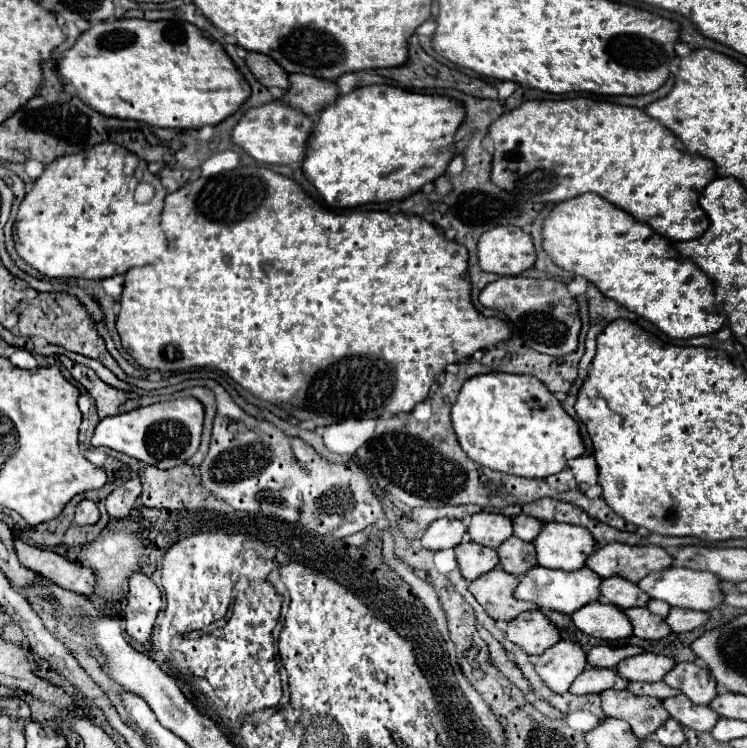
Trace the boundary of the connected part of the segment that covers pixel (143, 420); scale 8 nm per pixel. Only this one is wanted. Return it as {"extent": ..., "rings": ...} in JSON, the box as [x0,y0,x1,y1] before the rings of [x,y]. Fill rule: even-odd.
{"extent":[90,397,204,469],"rings":[[[194,397],[172,399],[166,403],[156,403],[134,409],[130,413],[102,419],[96,425],[90,443],[94,447],[110,447],[114,451],[122,451],[158,469],[170,469],[186,463],[196,453],[202,435],[202,421],[204,421],[204,407],[198,399]]]}

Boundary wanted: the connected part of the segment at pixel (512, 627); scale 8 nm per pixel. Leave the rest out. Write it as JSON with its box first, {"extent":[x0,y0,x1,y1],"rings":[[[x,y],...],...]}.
{"extent":[506,611,560,655],"rings":[[[524,611],[508,623],[506,639],[528,655],[540,655],[560,641],[560,633],[540,611]]]}

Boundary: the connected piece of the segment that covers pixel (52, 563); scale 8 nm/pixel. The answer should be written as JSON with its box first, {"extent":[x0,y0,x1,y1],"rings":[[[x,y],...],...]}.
{"extent":[14,539,94,597],"rings":[[[14,539],[14,549],[16,549],[16,555],[24,567],[36,571],[38,575],[56,583],[58,587],[74,591],[84,597],[88,597],[92,593],[94,573],[90,567],[70,563],[66,557],[62,557],[54,551],[26,545],[20,539]]]}

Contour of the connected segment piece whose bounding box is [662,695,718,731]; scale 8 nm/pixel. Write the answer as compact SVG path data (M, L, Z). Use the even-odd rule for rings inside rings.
M684 695L664 699L662 705L674 721L678 721L682 727L688 727L694 731L710 731L712 725L716 725L716 721L718 721L718 717L716 717L716 713L712 713L712 709L708 709L706 705L692 705L690 701L686 701Z

